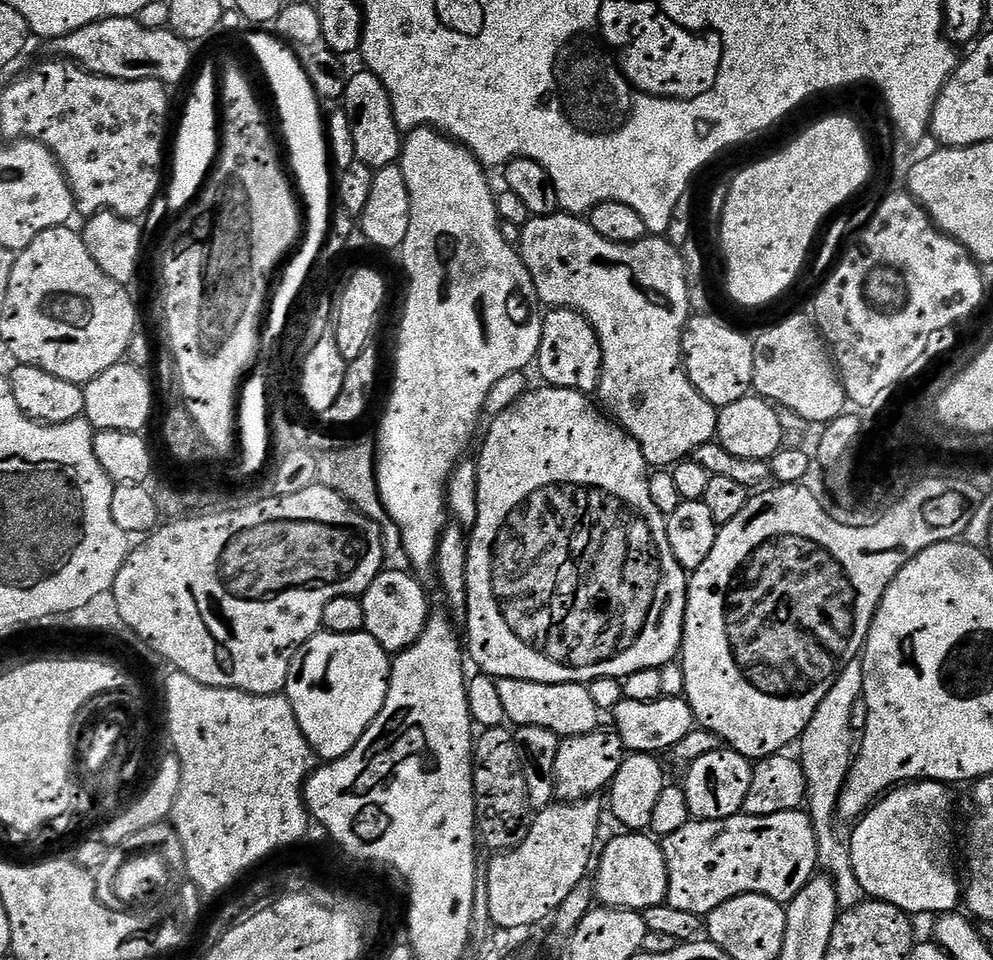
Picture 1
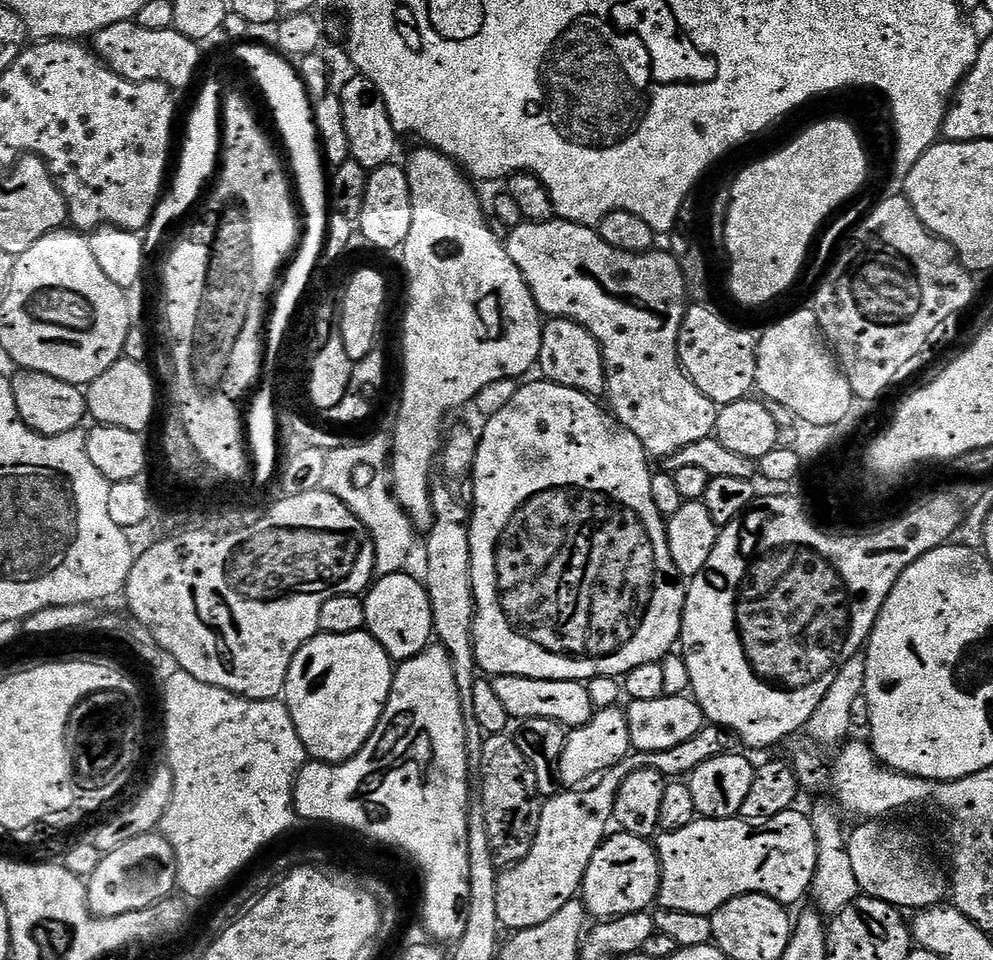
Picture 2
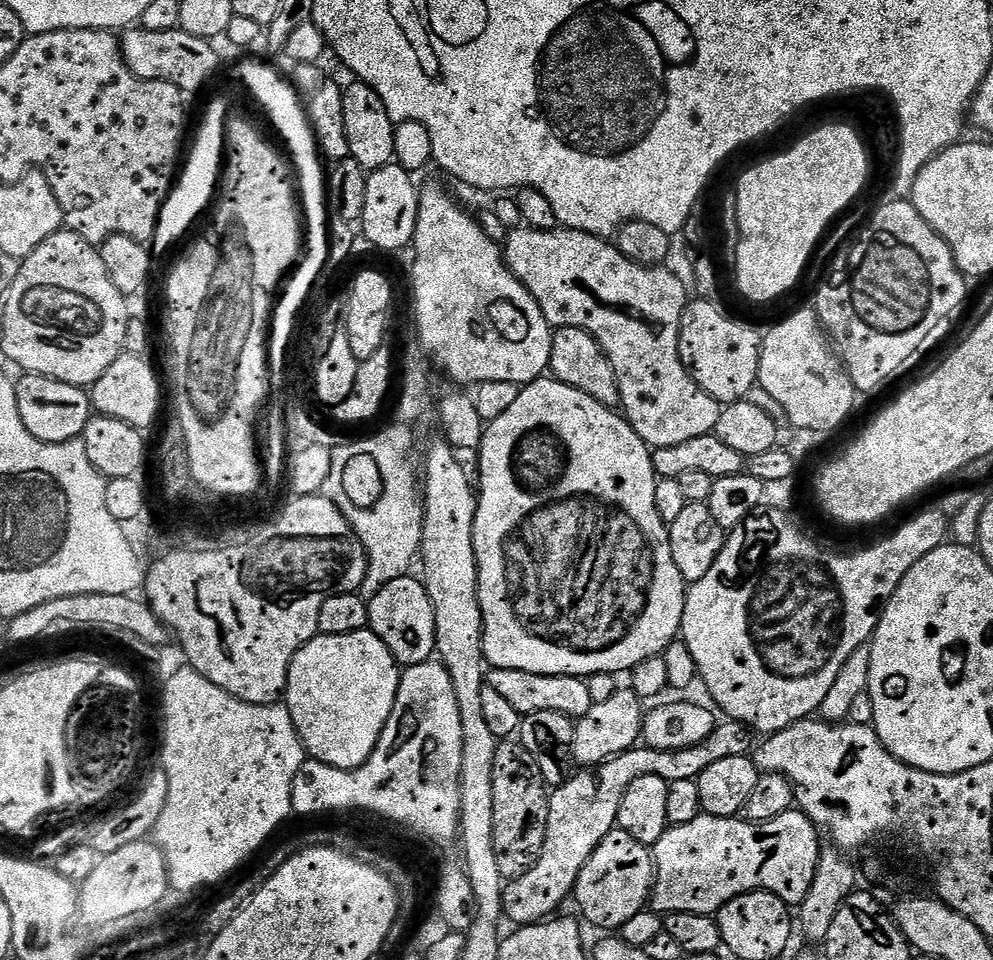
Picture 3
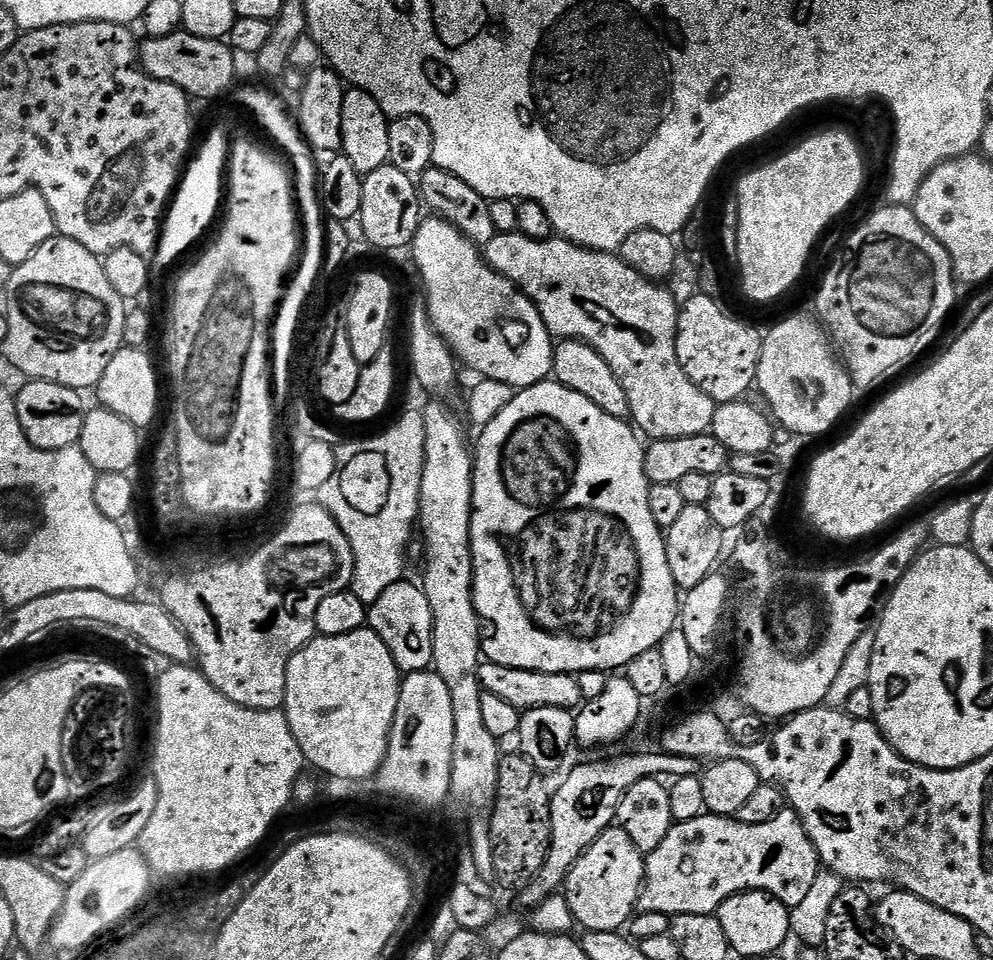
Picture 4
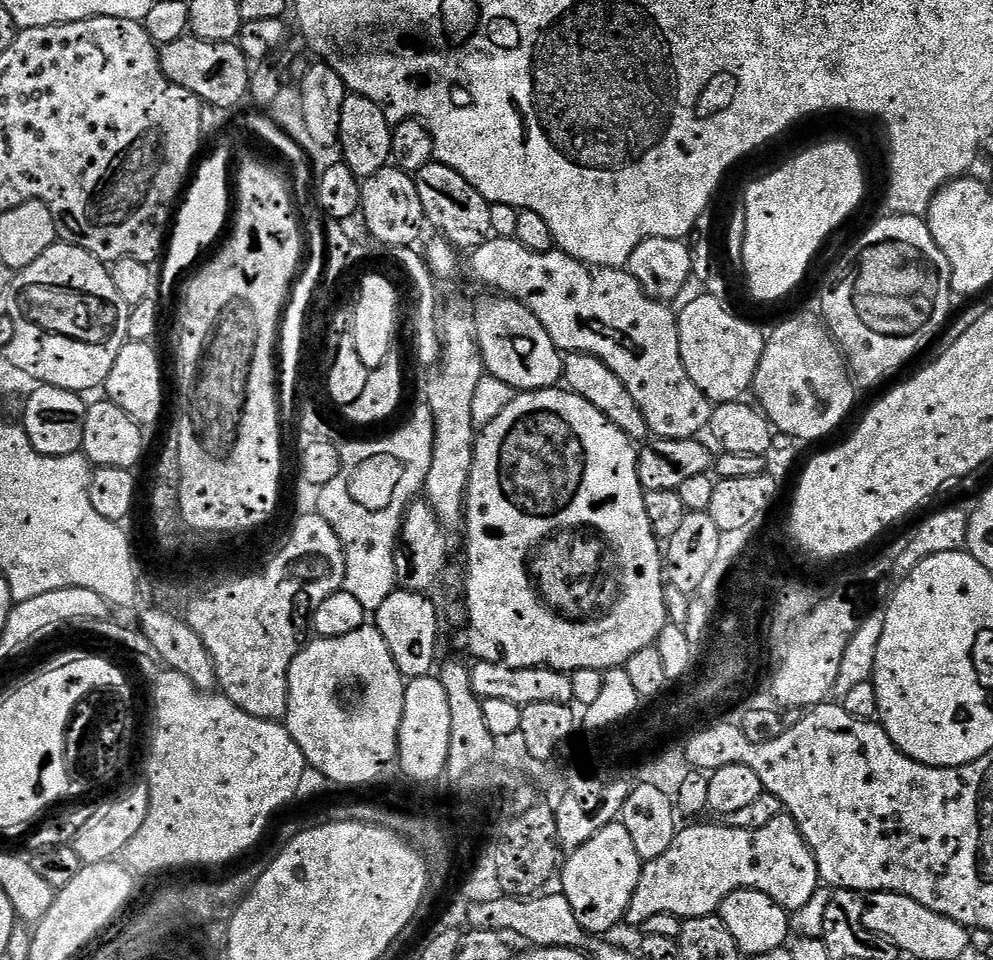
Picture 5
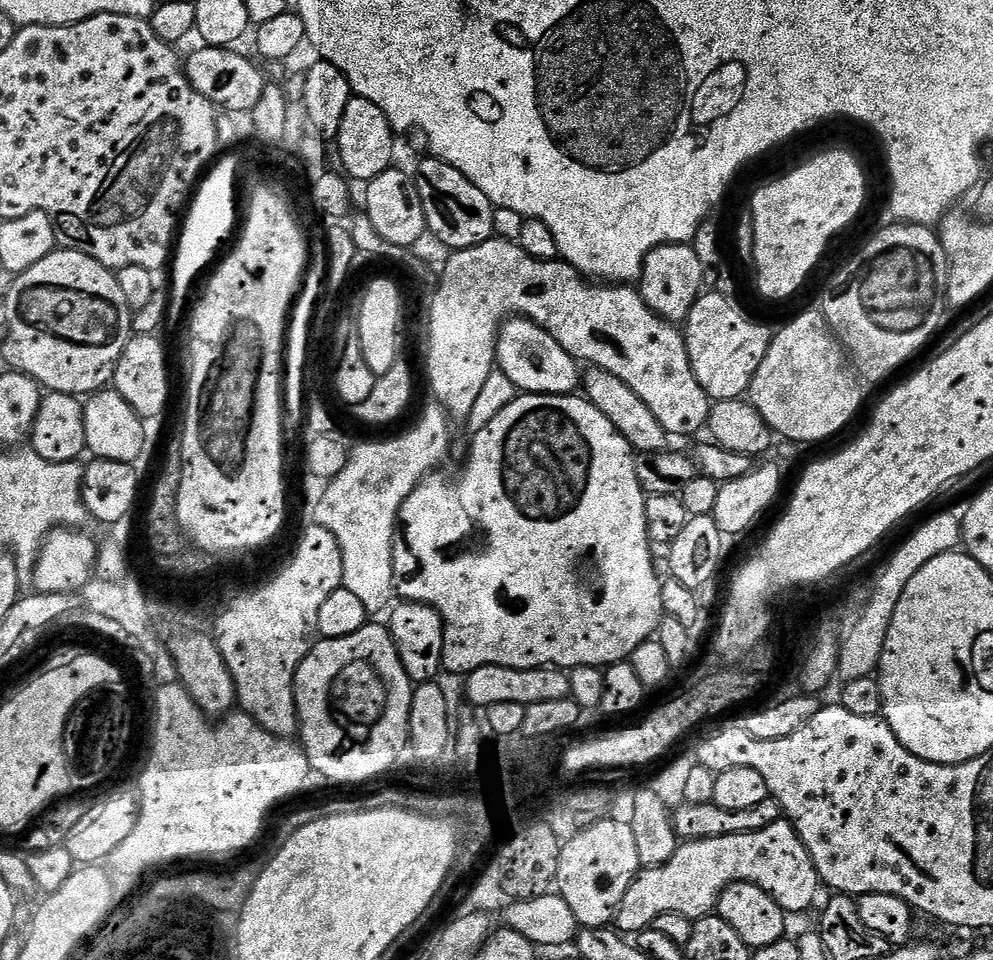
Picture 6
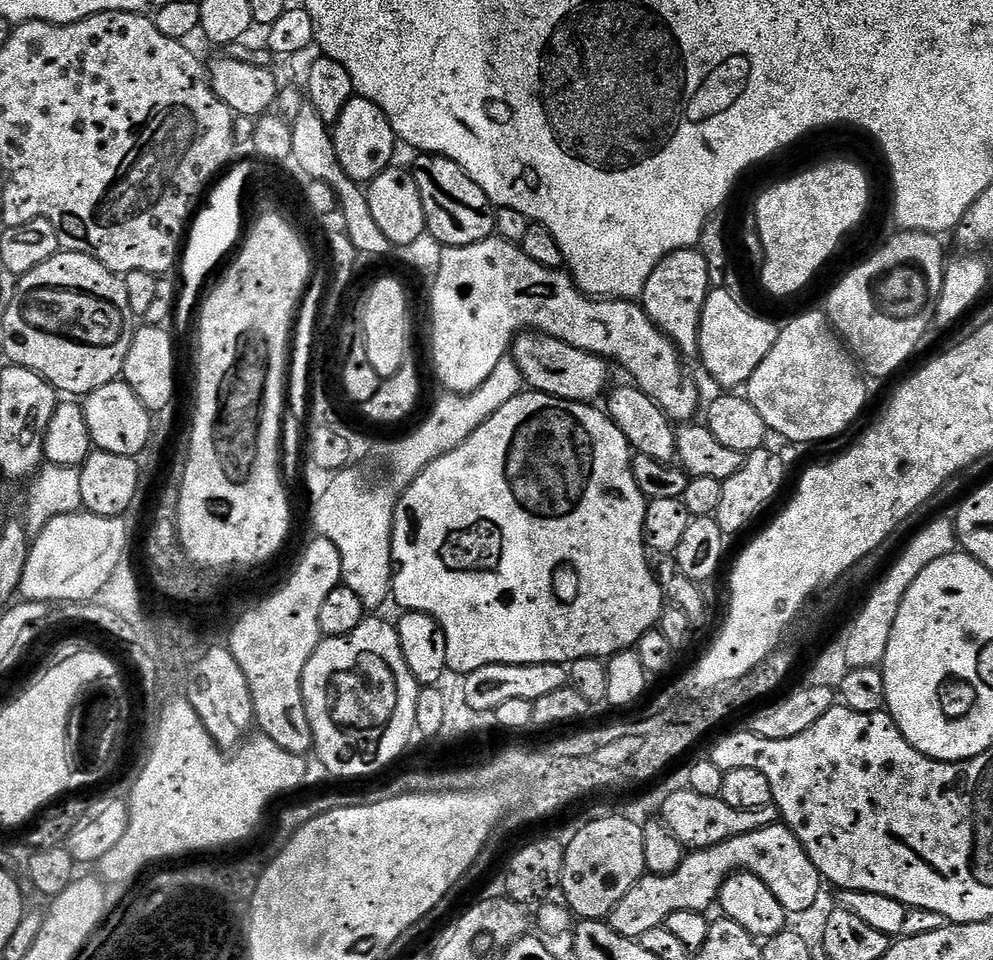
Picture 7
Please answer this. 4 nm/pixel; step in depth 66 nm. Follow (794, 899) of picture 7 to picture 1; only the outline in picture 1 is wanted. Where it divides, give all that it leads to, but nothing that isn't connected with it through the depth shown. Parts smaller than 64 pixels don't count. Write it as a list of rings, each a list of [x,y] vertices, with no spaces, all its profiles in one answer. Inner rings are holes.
[[[797,810],[794,812],[779,812],[778,814],[770,814],[769,816],[731,816],[725,820],[693,820],[689,819],[686,826],[682,826],[682,830],[674,830],[674,834],[663,837],[662,847],[664,849],[664,857],[666,858],[666,866],[668,867],[668,899],[666,901],[670,906],[674,906],[674,910],[686,910],[690,914],[704,918],[709,912],[715,910],[718,906],[722,906],[722,902],[730,902],[730,898],[738,898],[742,894],[762,894],[766,898],[776,900],[779,904],[787,905],[789,900],[793,900],[806,886],[806,882],[811,880],[817,871],[816,863],[816,835],[814,834],[814,826],[812,825],[812,817],[807,811]]]

